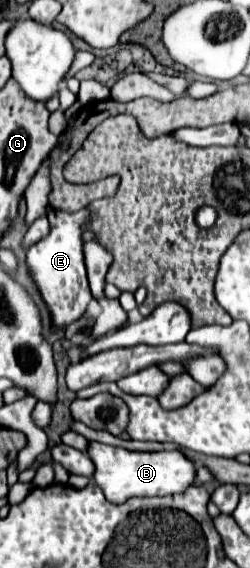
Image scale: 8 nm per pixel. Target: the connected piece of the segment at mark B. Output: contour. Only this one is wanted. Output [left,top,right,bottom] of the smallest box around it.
[89,443,195,503]

